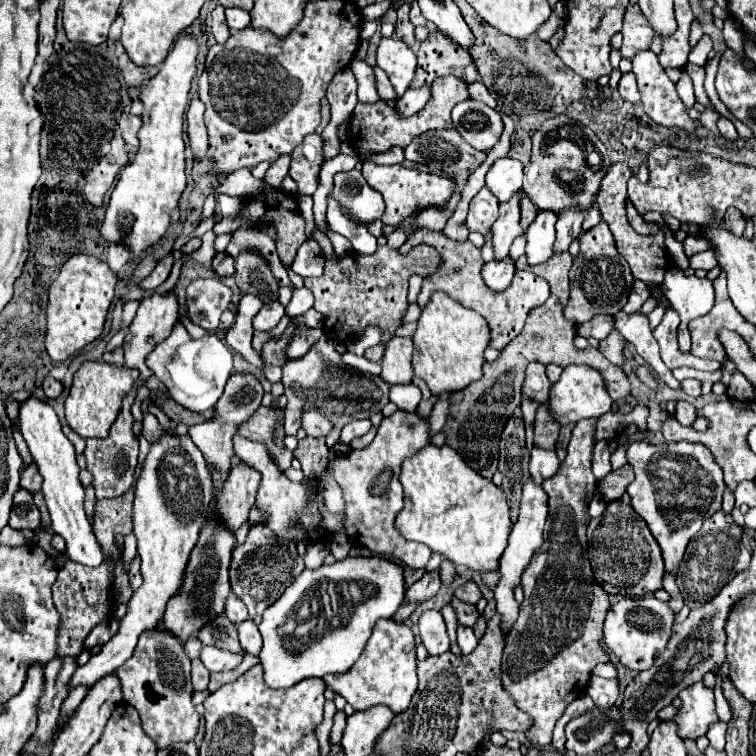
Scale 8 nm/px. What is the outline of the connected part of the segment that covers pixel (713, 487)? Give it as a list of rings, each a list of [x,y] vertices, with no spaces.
[[[632,442],[626,454],[630,466],[636,470],[636,478],[628,486],[628,494],[632,498],[630,506],[644,518],[658,540],[666,570],[676,572],[690,538],[696,536],[702,522],[722,506],[722,492],[726,490],[722,470],[706,446],[694,446],[688,442],[660,446]]]

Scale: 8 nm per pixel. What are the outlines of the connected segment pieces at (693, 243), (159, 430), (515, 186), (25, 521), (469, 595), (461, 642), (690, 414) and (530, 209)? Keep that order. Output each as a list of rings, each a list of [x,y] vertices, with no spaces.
[[[688,234],[686,240],[684,240],[684,252],[686,252],[688,256],[698,254],[698,252],[704,252],[704,250],[708,250],[708,248],[710,248],[710,246],[708,246],[708,242],[706,242],[702,236]]]
[[[144,412],[144,422],[142,422],[142,436],[148,440],[148,442],[154,442],[159,440],[164,434],[171,432],[170,429],[165,429],[158,424],[156,416],[150,414],[150,412]]]
[[[508,156],[496,160],[486,174],[486,186],[500,202],[508,202],[522,188],[522,162]]]
[[[20,488],[14,494],[12,510],[10,510],[10,528],[22,530],[36,530],[40,526],[40,512],[36,508],[36,504],[32,502],[32,494],[24,488]]]
[[[468,580],[466,584],[462,584],[462,586],[458,586],[458,588],[454,590],[454,596],[456,596],[458,600],[462,600],[462,602],[476,604],[476,602],[482,598],[482,592],[480,592],[480,588],[478,588],[478,584],[476,584],[474,580]]]
[[[458,626],[458,646],[460,646],[462,654],[470,654],[478,646],[478,640],[476,640],[472,628]]]
[[[678,402],[676,420],[678,420],[682,426],[692,426],[694,420],[696,420],[696,408],[694,408],[694,404],[690,404],[690,402]]]
[[[524,196],[522,198],[522,202],[520,202],[520,208],[522,208],[522,228],[526,230],[532,222],[534,222],[534,218],[536,218],[536,212],[538,212],[538,208],[532,204],[532,200],[528,198],[528,196]]]

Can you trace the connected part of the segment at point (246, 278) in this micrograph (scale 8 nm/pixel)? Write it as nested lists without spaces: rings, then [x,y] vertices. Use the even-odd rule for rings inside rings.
[[[242,250],[236,258],[236,286],[244,294],[258,296],[262,302],[278,300],[280,284],[272,274],[270,262],[256,250]]]

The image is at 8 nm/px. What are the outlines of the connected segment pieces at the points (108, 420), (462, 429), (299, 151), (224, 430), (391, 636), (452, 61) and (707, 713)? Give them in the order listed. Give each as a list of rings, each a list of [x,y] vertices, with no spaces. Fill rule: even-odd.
[[[84,362],[80,370],[74,374],[74,382],[70,394],[66,398],[66,420],[68,426],[80,434],[82,438],[104,438],[108,436],[110,426],[116,422],[122,400],[126,398],[128,390],[140,380],[140,372],[126,366],[106,364],[106,362]]]
[[[556,252],[548,262],[538,264],[538,266],[530,266],[526,262],[526,256],[520,256],[516,260],[516,268],[518,270],[530,270],[534,274],[540,274],[542,278],[546,278],[546,282],[550,284],[550,298],[542,304],[536,306],[528,312],[526,318],[526,326],[524,330],[506,346],[500,350],[498,360],[494,362],[486,362],[484,364],[484,374],[480,380],[468,384],[464,390],[458,390],[452,394],[452,406],[450,406],[450,414],[444,426],[444,434],[446,434],[446,446],[454,448],[464,462],[476,470],[480,476],[484,478],[492,478],[492,474],[498,468],[498,444],[500,444],[500,436],[502,430],[506,426],[506,422],[512,418],[516,406],[520,406],[522,402],[522,382],[524,382],[524,372],[526,366],[530,362],[542,362],[542,364],[556,364],[556,366],[570,366],[570,364],[586,364],[590,368],[596,368],[608,388],[608,394],[612,400],[624,400],[630,396],[630,382],[628,376],[624,374],[624,370],[620,370],[618,366],[612,366],[598,348],[588,346],[586,350],[578,350],[574,346],[574,326],[570,322],[564,322],[562,310],[568,302],[568,270],[572,266],[572,256],[570,252]]]
[[[308,134],[300,146],[292,152],[290,176],[298,184],[300,194],[312,196],[318,188],[318,174],[326,162],[324,156],[324,138],[320,134]]]
[[[232,372],[232,376],[228,378],[226,382],[226,388],[224,388],[224,394],[220,396],[220,400],[216,402],[214,406],[214,416],[202,424],[196,424],[196,426],[190,426],[188,428],[188,434],[190,438],[194,440],[194,444],[200,448],[200,452],[204,454],[206,458],[206,464],[210,468],[210,474],[212,474],[212,480],[214,480],[214,496],[220,494],[224,482],[228,480],[230,476],[230,470],[232,470],[232,458],[236,456],[234,454],[234,436],[238,434],[238,426],[244,424],[248,418],[252,418],[252,414],[260,408],[262,404],[262,396],[264,396],[264,390],[262,390],[262,384],[260,380],[254,376],[254,374],[244,374],[244,372]]]
[[[380,620],[374,626],[374,632],[370,640],[366,642],[364,654],[354,662],[352,670],[348,674],[328,674],[324,678],[326,686],[340,696],[346,698],[346,702],[356,710],[366,710],[376,704],[386,704],[394,714],[400,714],[404,708],[408,708],[416,686],[416,640],[410,626],[396,620]]]
[[[432,30],[418,48],[418,66],[410,88],[430,86],[436,78],[448,74],[464,78],[468,84],[480,80],[470,52],[456,46],[456,42],[440,30]]]
[[[696,682],[680,692],[680,700],[682,708],[674,718],[680,738],[696,740],[698,736],[704,736],[708,726],[718,720],[714,710],[714,692],[702,686],[702,682]]]

